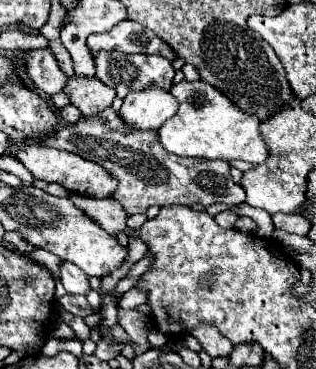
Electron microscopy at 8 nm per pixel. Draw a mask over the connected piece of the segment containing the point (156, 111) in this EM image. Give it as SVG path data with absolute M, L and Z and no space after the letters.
M152 84L140 92L128 92L120 116L126 124L138 130L158 130L176 114L176 110L178 102L172 92Z

